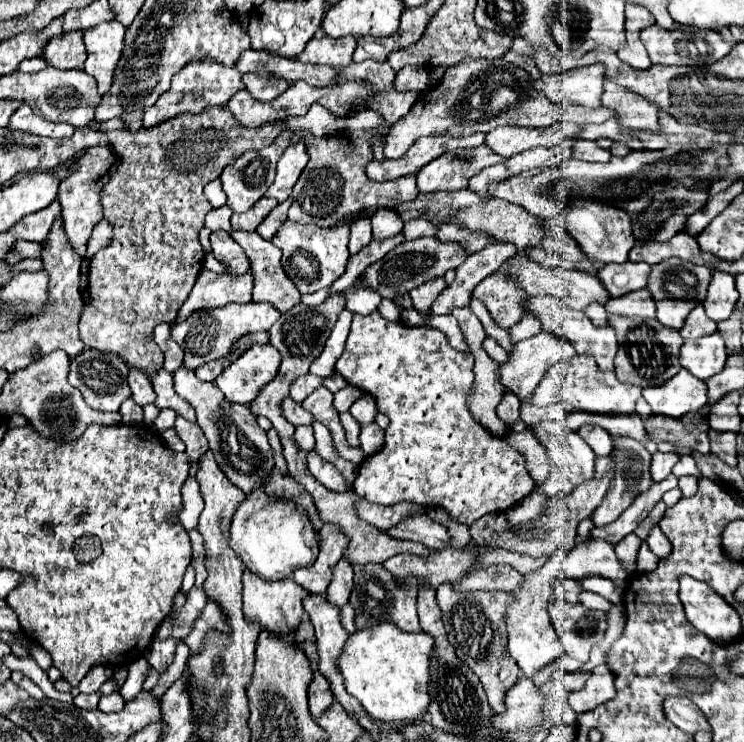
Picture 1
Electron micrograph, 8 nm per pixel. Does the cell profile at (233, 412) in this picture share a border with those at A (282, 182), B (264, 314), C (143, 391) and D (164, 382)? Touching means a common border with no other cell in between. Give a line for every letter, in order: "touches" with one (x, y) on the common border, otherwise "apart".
A: apart
B: touches (188, 368)
C: apart
D: touches (183, 397)

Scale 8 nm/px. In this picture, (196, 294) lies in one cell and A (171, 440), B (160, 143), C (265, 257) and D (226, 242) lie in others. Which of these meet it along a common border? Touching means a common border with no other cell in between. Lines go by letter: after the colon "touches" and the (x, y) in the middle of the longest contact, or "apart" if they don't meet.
A: apart
B: touches (187, 297)
C: touches (251, 285)
D: touches (239, 275)

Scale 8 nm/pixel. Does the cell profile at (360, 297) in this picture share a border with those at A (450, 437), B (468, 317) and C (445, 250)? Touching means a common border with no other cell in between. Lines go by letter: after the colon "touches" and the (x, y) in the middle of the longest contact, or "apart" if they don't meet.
A: touches (364, 314)
B: apart
C: touches (371, 286)

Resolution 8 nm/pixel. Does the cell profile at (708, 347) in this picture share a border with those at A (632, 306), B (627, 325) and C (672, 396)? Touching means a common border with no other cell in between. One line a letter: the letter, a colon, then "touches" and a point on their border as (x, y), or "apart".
A: apart
B: touches (679, 354)
C: touches (693, 375)

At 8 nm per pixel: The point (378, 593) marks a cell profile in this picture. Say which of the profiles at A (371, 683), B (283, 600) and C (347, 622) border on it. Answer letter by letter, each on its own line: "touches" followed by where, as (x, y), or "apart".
A: touches (391, 624)
B: apart
C: touches (353, 615)

